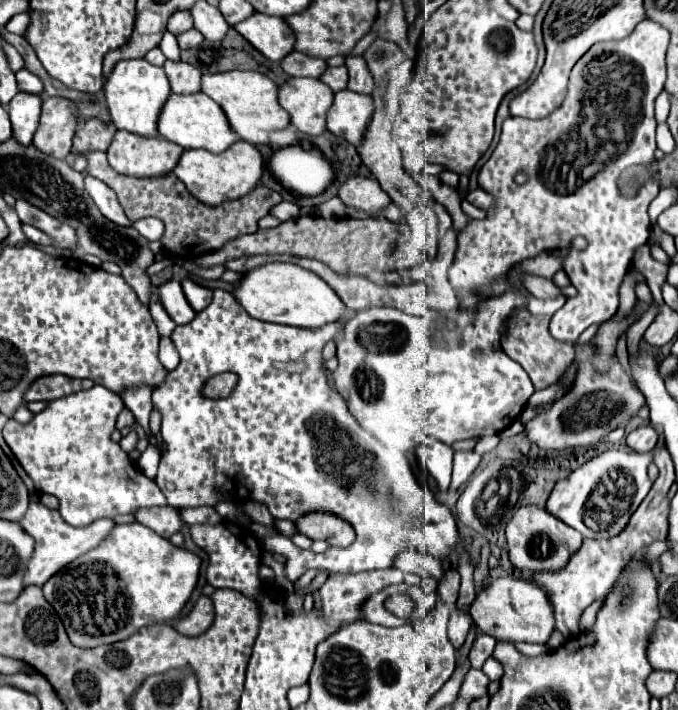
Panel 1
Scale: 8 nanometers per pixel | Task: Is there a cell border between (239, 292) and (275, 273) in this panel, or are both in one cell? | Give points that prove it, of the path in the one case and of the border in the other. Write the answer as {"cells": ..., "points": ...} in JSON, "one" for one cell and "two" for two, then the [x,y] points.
{"cells":"one","points":[[256,280]]}

